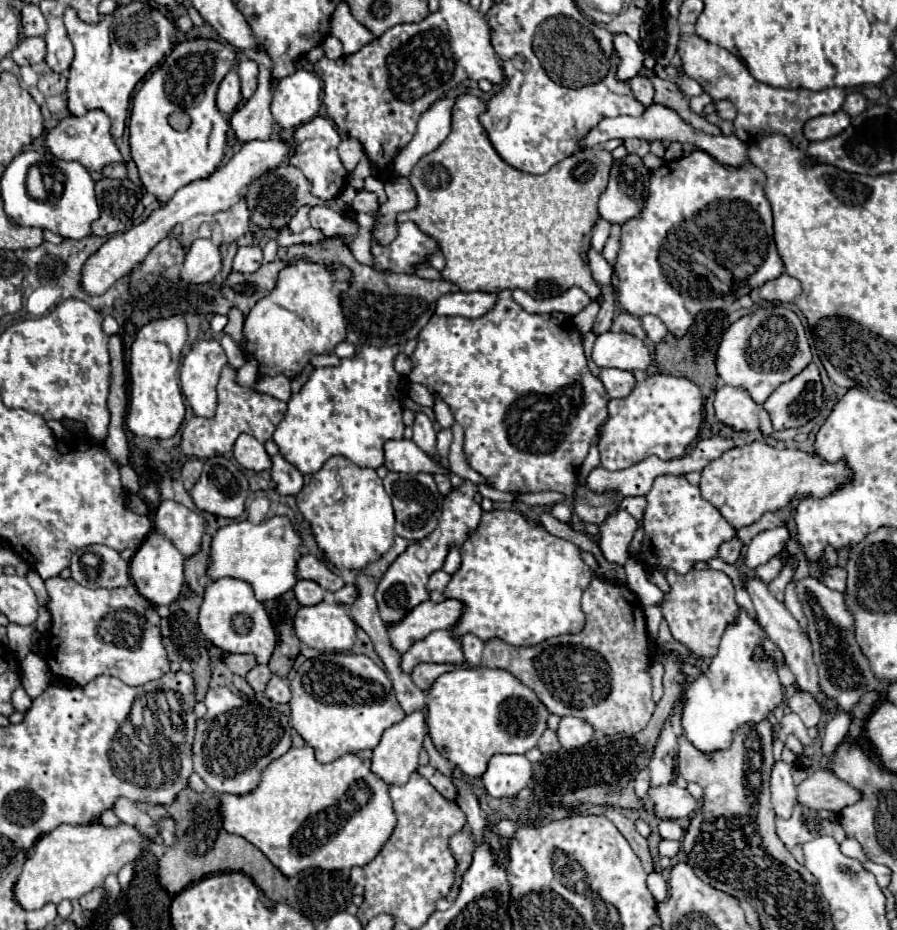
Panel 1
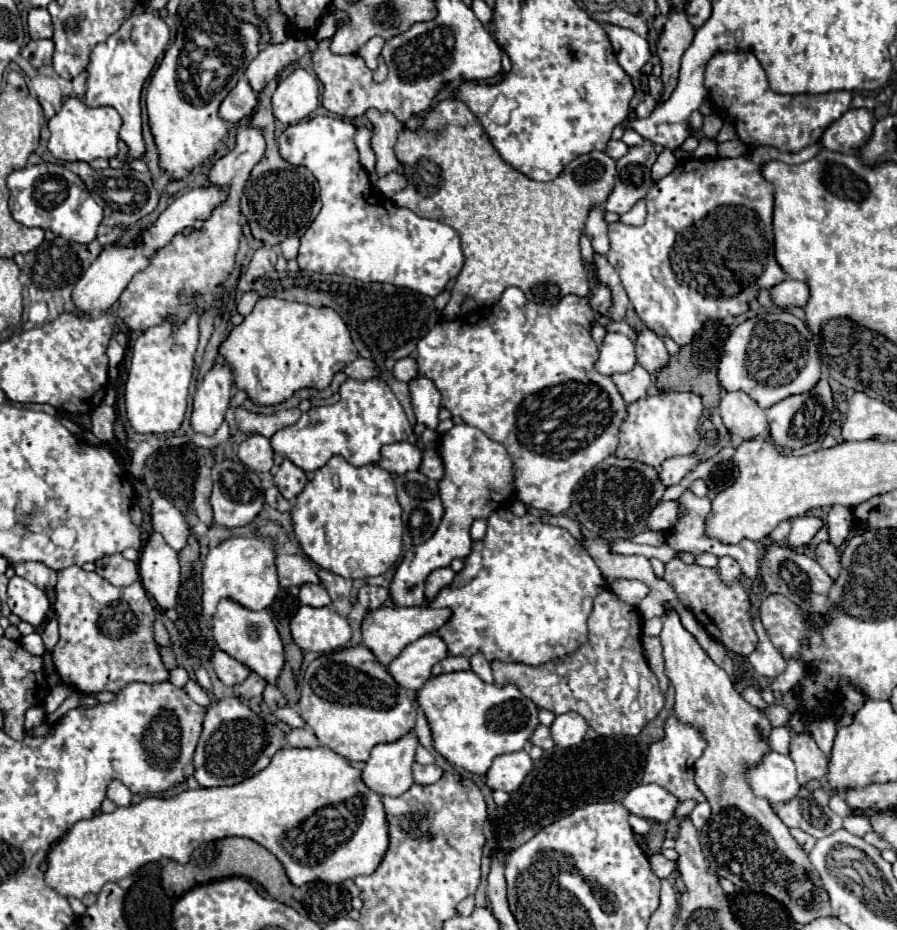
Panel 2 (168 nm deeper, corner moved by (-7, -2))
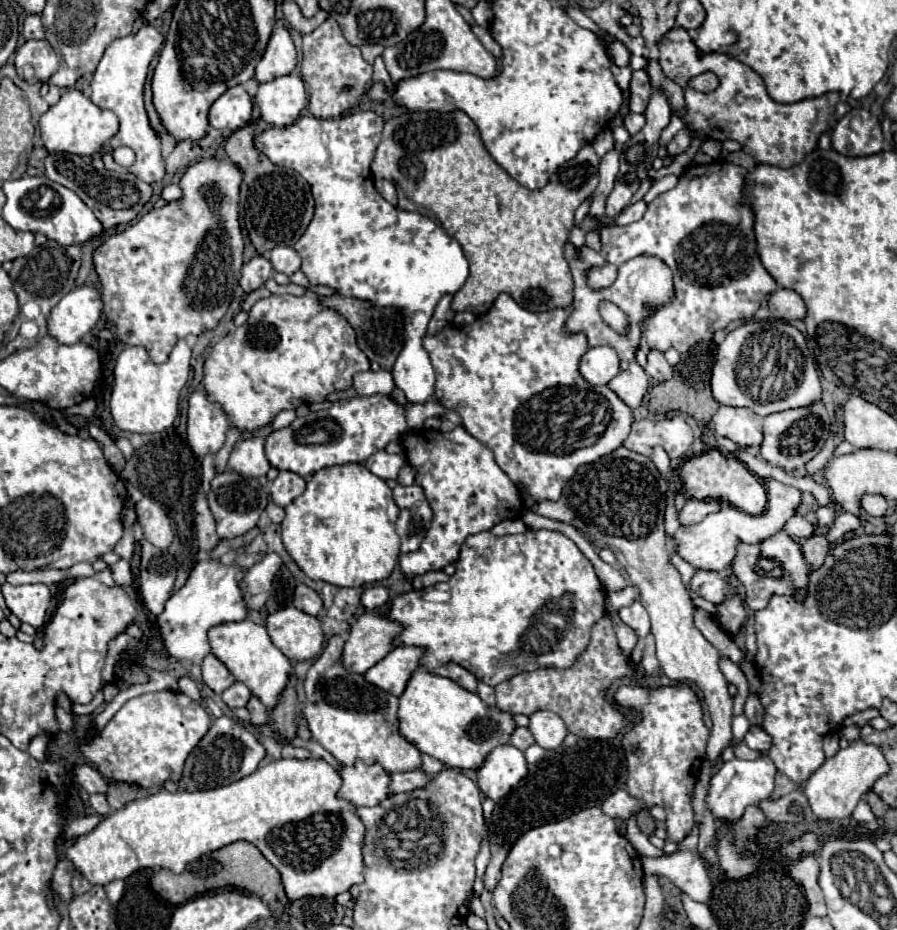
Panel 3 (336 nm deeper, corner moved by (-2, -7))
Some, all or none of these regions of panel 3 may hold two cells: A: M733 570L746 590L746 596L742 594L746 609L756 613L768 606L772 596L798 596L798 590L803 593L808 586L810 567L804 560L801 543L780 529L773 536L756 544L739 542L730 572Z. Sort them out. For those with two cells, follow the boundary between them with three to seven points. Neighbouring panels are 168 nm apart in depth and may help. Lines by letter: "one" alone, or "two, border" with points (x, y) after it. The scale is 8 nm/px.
A: one

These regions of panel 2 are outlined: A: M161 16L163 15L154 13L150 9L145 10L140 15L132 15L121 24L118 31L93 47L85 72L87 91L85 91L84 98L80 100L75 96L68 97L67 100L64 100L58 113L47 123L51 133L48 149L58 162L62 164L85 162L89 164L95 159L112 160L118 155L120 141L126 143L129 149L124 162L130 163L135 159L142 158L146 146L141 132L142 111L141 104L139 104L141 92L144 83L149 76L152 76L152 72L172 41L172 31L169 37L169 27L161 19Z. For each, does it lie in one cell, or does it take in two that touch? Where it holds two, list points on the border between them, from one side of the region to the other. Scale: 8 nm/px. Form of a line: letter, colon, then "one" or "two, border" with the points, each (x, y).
A: two, border (83, 99), (88, 106), (108, 105), (116, 111), (121, 119), (118, 130), (120, 140)

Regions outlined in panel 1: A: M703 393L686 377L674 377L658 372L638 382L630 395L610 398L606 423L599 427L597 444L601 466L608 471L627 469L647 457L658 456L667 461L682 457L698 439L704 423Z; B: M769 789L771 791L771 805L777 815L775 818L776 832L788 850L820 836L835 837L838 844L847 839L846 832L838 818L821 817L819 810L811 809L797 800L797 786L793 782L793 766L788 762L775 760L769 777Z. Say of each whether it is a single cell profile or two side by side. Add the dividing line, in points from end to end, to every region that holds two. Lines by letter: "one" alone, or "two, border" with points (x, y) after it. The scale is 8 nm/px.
A: one
B: two, border (796, 799), (791, 812), (786, 817), (777, 816)

